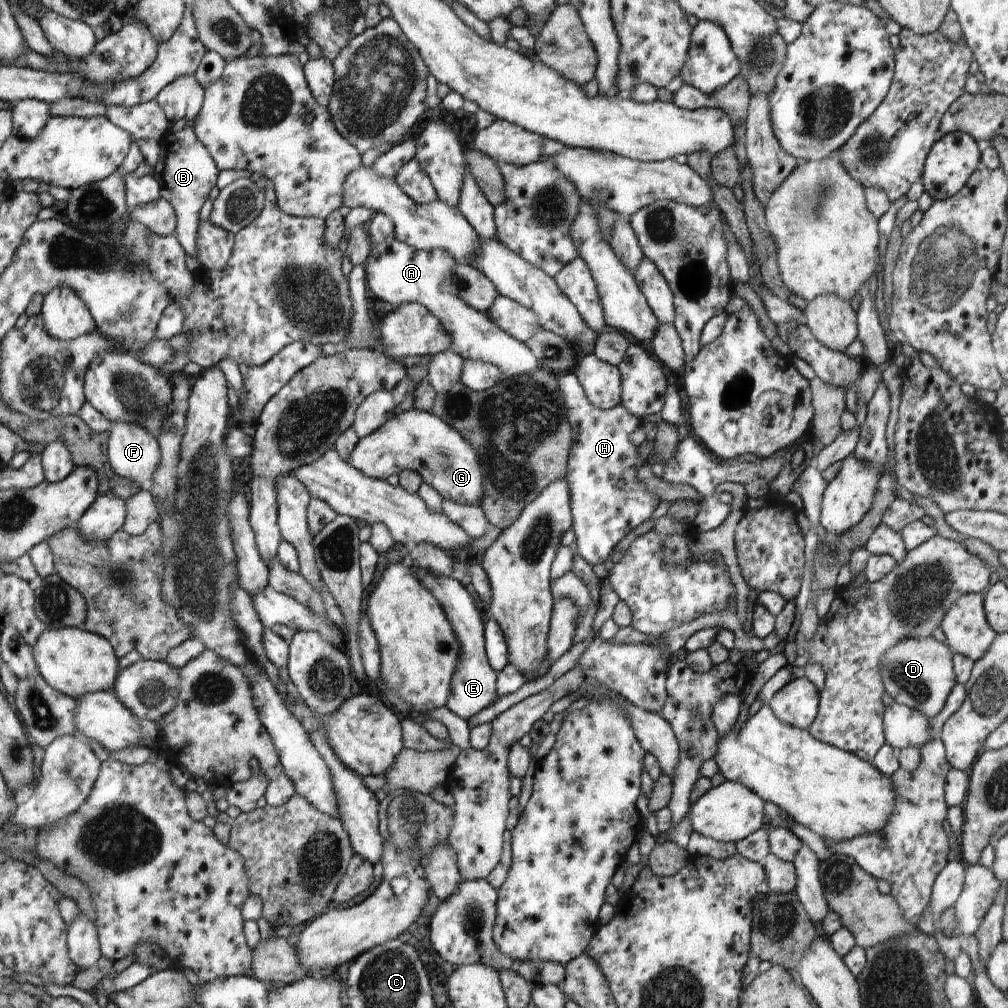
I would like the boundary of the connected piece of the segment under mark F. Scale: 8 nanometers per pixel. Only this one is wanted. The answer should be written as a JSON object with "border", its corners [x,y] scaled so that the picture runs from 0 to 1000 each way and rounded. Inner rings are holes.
{"border":[[[111,420],[109,433],[106,438],[106,452],[112,468],[143,484],[151,484],[155,468],[162,458],[162,446],[158,437],[151,433],[143,423],[137,421]]]}

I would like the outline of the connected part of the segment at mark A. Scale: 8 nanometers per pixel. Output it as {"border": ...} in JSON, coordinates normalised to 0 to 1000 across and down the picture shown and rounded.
{"border":[[[373,211],[363,222],[363,228],[368,248],[361,264],[364,282],[371,294],[392,306],[403,301],[423,304],[439,319],[440,325],[448,333],[448,345],[452,343],[453,350],[461,357],[492,361],[496,369],[506,375],[514,371],[528,371],[535,365],[535,359],[524,341],[515,339],[506,330],[500,329],[484,311],[468,306],[454,291],[439,288],[440,282],[443,282],[455,264],[448,250],[438,246],[433,249],[408,246],[392,235],[392,220],[380,211]]]}

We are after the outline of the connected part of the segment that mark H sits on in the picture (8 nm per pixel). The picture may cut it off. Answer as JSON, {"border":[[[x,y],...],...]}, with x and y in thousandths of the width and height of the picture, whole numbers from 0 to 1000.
{"border":[[[568,369],[555,373],[555,383],[556,389],[560,391],[563,415],[567,429],[569,429],[569,442],[566,444],[563,470],[560,474],[566,481],[567,508],[571,508],[571,524],[569,524],[571,548],[585,563],[592,560],[603,560],[609,543],[626,526],[644,516],[651,507],[651,500],[653,500],[653,494],[645,492],[646,487],[637,486],[635,478],[631,476],[633,462],[629,458],[631,458],[633,446],[625,440],[623,433],[633,425],[633,417],[631,417],[629,410],[623,409],[623,405],[617,399],[604,407],[596,407],[587,401],[578,382],[575,381]]]}

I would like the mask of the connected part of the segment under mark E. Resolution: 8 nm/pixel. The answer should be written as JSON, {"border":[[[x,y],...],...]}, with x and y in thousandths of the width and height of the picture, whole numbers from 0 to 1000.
{"border":[[[412,563],[416,575],[423,580],[442,605],[443,612],[446,613],[450,622],[451,631],[455,635],[456,658],[451,664],[451,670],[447,674],[447,689],[441,699],[449,708],[464,715],[466,711],[472,709],[477,704],[490,699],[494,692],[492,690],[493,668],[488,665],[482,652],[480,638],[480,614],[475,599],[466,591],[462,585],[461,577],[454,577],[447,571],[429,571],[417,563]]]}

